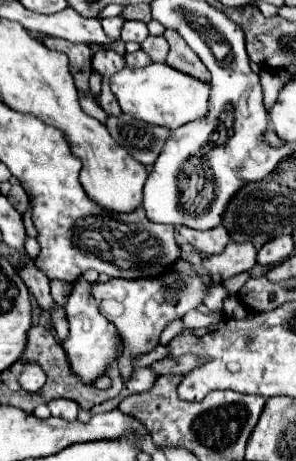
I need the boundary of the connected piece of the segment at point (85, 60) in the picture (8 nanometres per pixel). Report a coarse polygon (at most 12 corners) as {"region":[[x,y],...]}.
{"region":[[45,35],[49,49],[67,53],[77,89],[89,93],[95,47]]}

